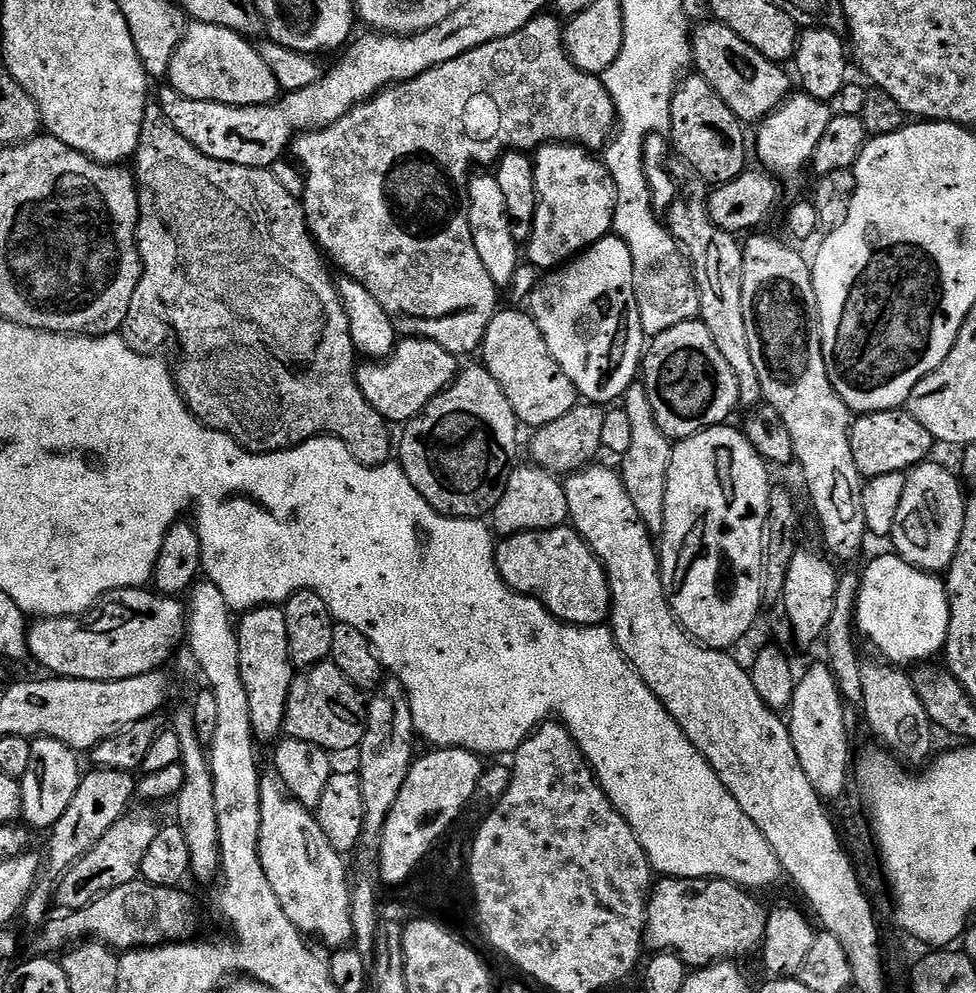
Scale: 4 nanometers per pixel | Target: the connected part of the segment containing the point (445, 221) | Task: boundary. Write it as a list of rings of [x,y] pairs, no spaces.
[[[548,15],[535,16],[522,30],[506,38],[498,38],[486,46],[478,46],[442,66],[423,72],[418,78],[385,88],[379,96],[372,97],[367,104],[351,108],[329,128],[305,132],[294,141],[294,152],[296,148],[296,156],[300,159],[305,174],[308,175],[308,181],[304,184],[304,196],[302,195],[304,217],[308,219],[308,231],[311,232],[312,239],[316,241],[321,253],[329,261],[332,259],[344,271],[343,275],[347,279],[366,286],[366,290],[370,290],[370,294],[374,294],[374,298],[378,298],[380,305],[388,311],[388,315],[402,322],[405,337],[438,342],[438,346],[442,346],[457,358],[463,358],[467,352],[472,352],[475,348],[477,351],[483,345],[486,326],[490,326],[498,311],[496,305],[498,286],[490,278],[490,274],[486,274],[486,266],[482,266],[482,258],[478,258],[478,250],[474,250],[474,238],[468,222],[468,182],[473,171],[472,163],[492,166],[509,149],[531,153],[544,144],[571,142],[589,150],[600,150],[613,139],[618,127],[616,107],[603,79],[574,66],[566,47],[565,25],[555,15],[552,15],[553,17]]]

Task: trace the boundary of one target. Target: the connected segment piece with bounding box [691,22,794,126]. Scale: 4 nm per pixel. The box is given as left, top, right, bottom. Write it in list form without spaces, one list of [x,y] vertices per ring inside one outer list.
[[[711,23],[702,25],[697,32],[695,29],[691,37],[695,71],[706,78],[706,82],[710,82],[714,90],[718,90],[718,98],[722,98],[722,102],[730,106],[730,110],[740,121],[748,126],[755,125],[793,95],[793,77],[789,73],[788,77],[777,61],[758,54],[758,50],[754,50],[750,42],[742,42],[742,38],[738,38],[738,34],[734,34],[734,30],[730,30],[726,24]]]

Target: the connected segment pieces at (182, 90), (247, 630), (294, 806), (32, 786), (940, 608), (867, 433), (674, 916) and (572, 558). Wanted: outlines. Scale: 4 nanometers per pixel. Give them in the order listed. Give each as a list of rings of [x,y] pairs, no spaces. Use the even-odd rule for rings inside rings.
[[[199,22],[189,23],[183,29],[180,45],[167,61],[166,80],[180,96],[239,108],[273,103],[282,92],[270,66],[260,56],[259,47],[251,39],[229,28]]]
[[[265,606],[252,608],[249,612],[243,613],[238,620],[238,635],[240,673],[242,686],[246,688],[246,698],[250,704],[252,731],[261,741],[275,741],[281,735],[284,726],[286,698],[290,694],[294,675],[294,665],[287,645],[283,607]]]
[[[265,775],[260,781],[260,837],[258,850],[262,870],[266,874],[266,882],[278,894],[278,902],[282,902],[282,910],[286,910],[286,918],[305,937],[313,941],[321,940],[328,950],[335,950],[351,945],[352,919],[350,918],[350,875],[344,865],[345,857],[337,852],[335,846],[326,838],[320,821],[309,809],[303,808],[297,800],[289,796],[283,784],[275,775]]]
[[[42,736],[32,740],[30,767],[20,781],[20,810],[23,823],[29,829],[51,830],[58,818],[62,818],[66,806],[70,806],[70,798],[74,798],[80,785],[82,767],[76,760],[79,760],[77,753],[54,738]]]
[[[895,554],[876,556],[869,562],[868,569],[863,569],[856,602],[855,627],[861,637],[864,635],[884,655],[881,657],[887,663],[893,666],[916,666],[921,662],[931,661],[928,659],[935,652],[936,655],[943,653],[949,626],[948,589],[939,575],[915,568],[913,564]]]
[[[891,408],[885,412],[860,414],[852,421],[850,450],[854,454],[854,466],[858,466],[865,481],[884,474],[907,473],[929,459],[934,441],[930,430],[918,422],[907,410]]]
[[[657,879],[648,897],[644,943],[653,953],[675,952],[692,970],[757,951],[763,945],[768,918],[752,896],[728,880]]]
[[[561,526],[505,536],[495,545],[495,550],[496,568],[512,591],[533,596],[556,619],[581,628],[595,628],[609,619],[612,595],[604,565],[575,528]]]

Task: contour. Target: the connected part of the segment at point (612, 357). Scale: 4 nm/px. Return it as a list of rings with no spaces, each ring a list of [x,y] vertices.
[[[603,236],[569,260],[566,266],[549,271],[533,289],[531,304],[530,315],[536,319],[538,330],[542,330],[550,354],[585,401],[597,406],[611,405],[623,397],[631,384],[637,383],[642,372],[646,337],[634,290],[634,258],[630,258],[630,246],[626,246],[619,236]]]

